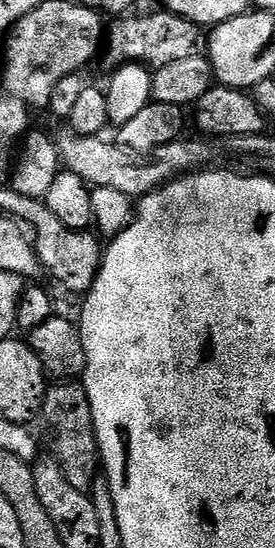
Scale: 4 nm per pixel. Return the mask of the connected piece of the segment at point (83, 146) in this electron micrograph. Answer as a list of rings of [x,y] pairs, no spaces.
[[[69,130],[57,133],[59,161],[86,184],[94,188],[109,186],[112,190],[120,190],[120,194],[128,194],[131,198],[144,197],[170,180],[201,169],[210,156],[209,150],[201,144],[201,139],[176,139],[149,154],[132,150],[129,146],[120,146],[113,139],[102,139],[101,135],[82,136],[79,132]]]

